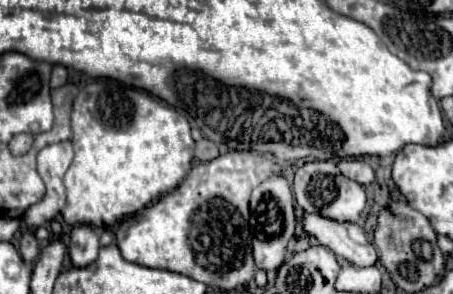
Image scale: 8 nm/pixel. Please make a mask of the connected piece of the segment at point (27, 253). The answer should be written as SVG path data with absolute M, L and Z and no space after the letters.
M27 229L25 233L23 233L23 237L21 237L21 257L23 257L23 261L25 263L33 263L35 261L35 257L39 255L39 243L37 243L37 239L35 239L35 235L33 235L33 231L31 229Z

